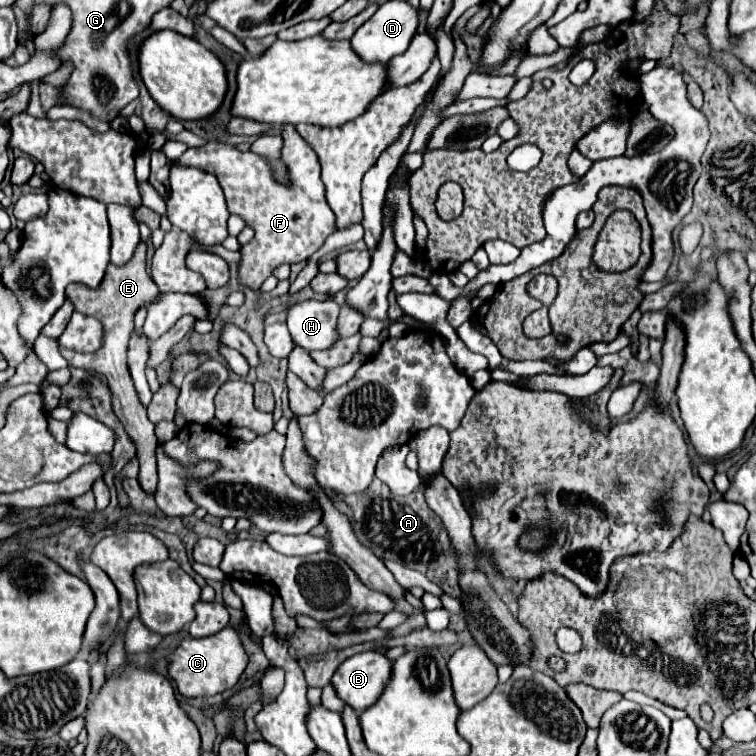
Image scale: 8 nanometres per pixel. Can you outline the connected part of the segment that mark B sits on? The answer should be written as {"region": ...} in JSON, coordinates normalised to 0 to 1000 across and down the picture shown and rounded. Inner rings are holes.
{"region":[[[501,862],[470,865],[446,884],[438,905],[456,931],[462,929],[470,942],[480,942],[488,931],[496,931],[501,915],[507,915],[517,876],[520,873]]]}

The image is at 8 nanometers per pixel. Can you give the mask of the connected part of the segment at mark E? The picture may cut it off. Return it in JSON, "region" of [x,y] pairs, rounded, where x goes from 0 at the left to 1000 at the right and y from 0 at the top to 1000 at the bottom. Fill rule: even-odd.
{"region":[[[187,320],[181,325],[181,333],[176,336],[176,344],[171,344],[171,349],[165,349],[165,354],[155,354],[155,352],[144,349],[142,362],[139,362],[139,376],[128,386],[123,386],[120,381],[112,381],[107,376],[91,376],[89,394],[97,399],[97,405],[99,407],[123,407],[123,421],[128,421],[139,431],[139,455],[126,468],[103,468],[82,456],[78,456],[78,463],[93,485],[123,489],[123,492],[136,495],[144,503],[149,545],[157,553],[157,558],[165,563],[168,577],[179,585],[179,593],[181,593],[184,643],[194,653],[205,653],[205,648],[208,648],[208,614],[205,614],[208,579],[202,571],[202,561],[194,553],[194,542],[181,529],[181,521],[179,521],[179,513],[176,513],[176,505],[173,505],[173,497],[168,489],[168,452],[176,439],[176,418],[184,407],[202,399],[205,392],[210,389],[210,381],[205,378],[205,373],[197,368],[197,362],[192,357],[192,333],[194,333],[194,325],[192,325],[192,320]]]}

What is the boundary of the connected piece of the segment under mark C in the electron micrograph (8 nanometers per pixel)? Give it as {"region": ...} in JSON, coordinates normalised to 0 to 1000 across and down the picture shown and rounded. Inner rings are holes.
{"region":[[[300,828],[276,844],[245,844],[229,862],[226,878],[221,881],[224,897],[231,899],[237,918],[245,923],[284,921],[290,915],[306,913],[327,881],[327,865],[319,854],[313,836]]]}

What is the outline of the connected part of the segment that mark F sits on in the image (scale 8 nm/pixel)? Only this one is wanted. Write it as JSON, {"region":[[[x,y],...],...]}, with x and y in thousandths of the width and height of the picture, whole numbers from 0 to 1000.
{"region":[[[377,164],[372,180],[372,204],[377,220],[382,222],[388,246],[353,241],[353,228],[311,228],[311,193],[306,190],[274,188],[269,196],[245,198],[245,204],[231,212],[234,217],[263,220],[274,228],[282,228],[298,254],[303,280],[319,286],[324,296],[337,304],[335,317],[319,328],[316,347],[316,373],[332,384],[343,384],[366,352],[409,344],[411,336],[427,325],[433,312],[446,304],[440,278],[430,265],[430,246],[425,243],[425,220],[419,204],[403,185],[398,185],[398,177],[390,172],[390,167]]]}

